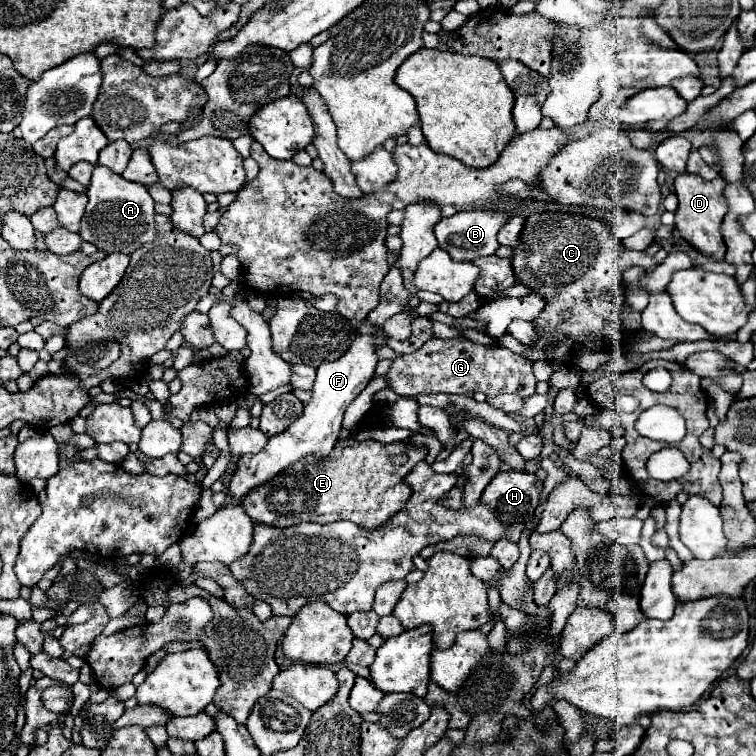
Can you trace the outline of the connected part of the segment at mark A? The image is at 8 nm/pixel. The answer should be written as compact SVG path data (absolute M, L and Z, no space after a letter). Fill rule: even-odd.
M95 165L87 195L89 195L89 203L79 229L79 237L83 241L93 243L97 245L97 249L103 249L107 253L121 251L131 255L141 245L153 241L153 235L157 235L153 221L155 201L151 199L151 195L143 185L123 179L121 175L109 171L109 167Z

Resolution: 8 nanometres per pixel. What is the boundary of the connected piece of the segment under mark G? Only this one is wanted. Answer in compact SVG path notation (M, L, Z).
M431 337L421 349L411 355L401 355L393 361L391 371L387 373L389 385L397 395L433 395L463 394L471 395L481 391L485 395L513 393L519 397L531 397L535 393L535 377L531 369L531 361L511 353L509 349L483 347L471 343L469 339L439 339Z

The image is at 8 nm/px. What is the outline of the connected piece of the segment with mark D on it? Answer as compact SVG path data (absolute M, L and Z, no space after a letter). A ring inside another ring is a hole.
M685 173L675 179L675 195L679 197L679 209L675 213L675 227L679 229L681 237L689 245L693 245L697 251L701 251L703 255L715 261L725 259L725 243L719 231L721 221L727 213L727 201L723 197L723 187L725 187L725 181L721 177L713 181L705 181L703 177Z

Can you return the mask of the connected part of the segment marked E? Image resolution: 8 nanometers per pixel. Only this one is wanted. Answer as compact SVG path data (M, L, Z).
M367 439L357 445L341 447L335 457L323 461L307 457L283 469L271 481L251 489L241 505L255 523L273 527L291 527L303 521L331 523L349 519L363 529L377 529L381 521L393 517L411 497L413 491L405 483L405 475L425 457L427 447L419 447L409 439L389 445Z

